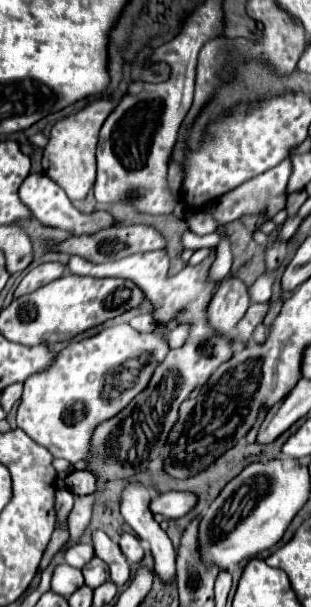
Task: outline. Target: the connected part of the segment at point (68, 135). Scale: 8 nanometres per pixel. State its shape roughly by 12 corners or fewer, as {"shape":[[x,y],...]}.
{"shape":[[115,99],[57,121],[43,171],[71,201],[95,185],[99,129]]}

